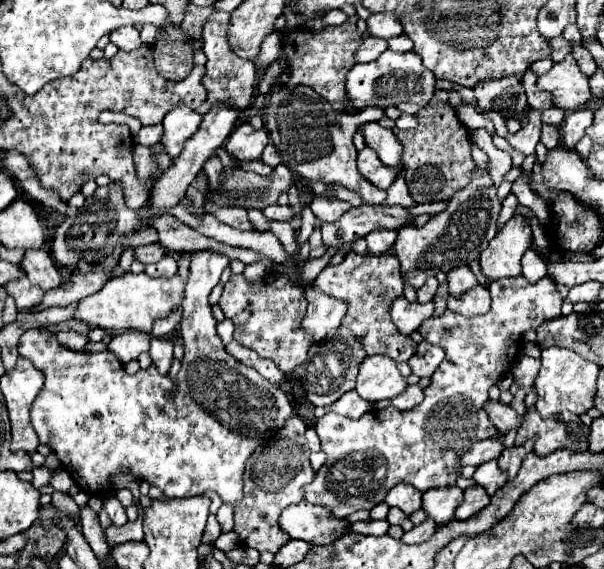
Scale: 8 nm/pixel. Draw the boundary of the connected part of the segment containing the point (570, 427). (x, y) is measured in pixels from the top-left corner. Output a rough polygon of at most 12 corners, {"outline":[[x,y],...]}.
{"outline":[[570,412],[524,416],[534,454],[588,450],[588,428]]}

